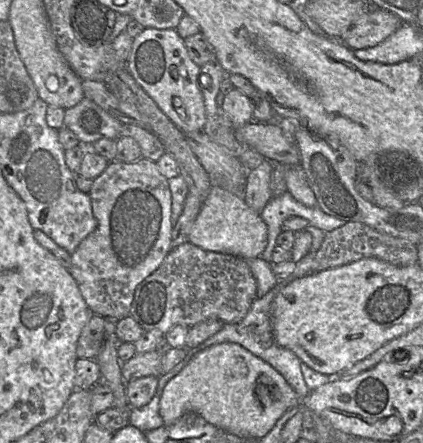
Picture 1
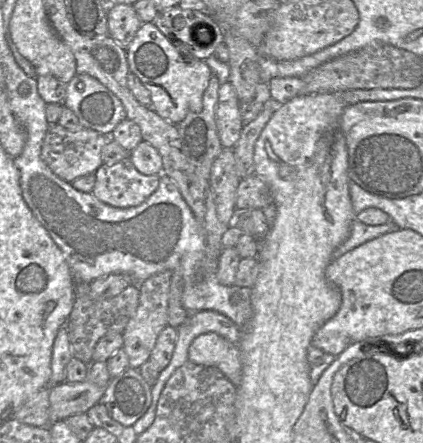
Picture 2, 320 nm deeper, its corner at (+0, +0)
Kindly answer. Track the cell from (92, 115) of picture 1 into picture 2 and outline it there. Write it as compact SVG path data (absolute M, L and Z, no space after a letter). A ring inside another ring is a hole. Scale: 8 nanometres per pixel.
M76 73L67 84L63 105L72 110L83 128L111 136L114 128L126 118L120 99L97 79L88 74Z

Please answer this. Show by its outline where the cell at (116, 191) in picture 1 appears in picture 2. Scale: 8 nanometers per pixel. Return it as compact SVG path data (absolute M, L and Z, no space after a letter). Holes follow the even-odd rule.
M130 157L113 164L102 164L95 172L92 193L100 201L117 208L136 207L153 194L160 175L140 173Z

